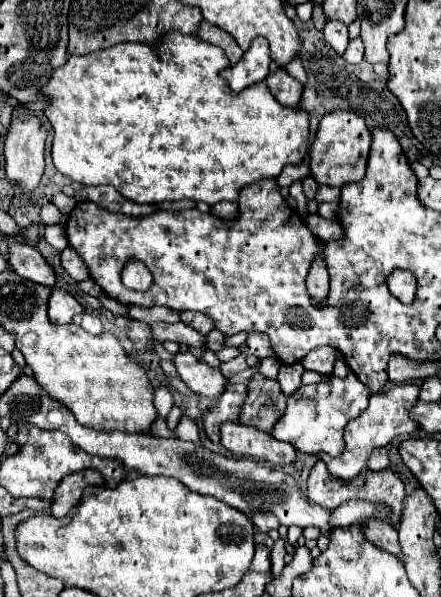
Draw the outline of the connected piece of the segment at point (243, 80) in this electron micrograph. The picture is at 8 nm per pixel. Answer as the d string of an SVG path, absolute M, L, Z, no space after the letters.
M254 38L252 46L242 54L242 58L234 66L230 66L230 70L224 70L222 76L234 92L240 92L268 76L270 60L272 58L266 38Z

